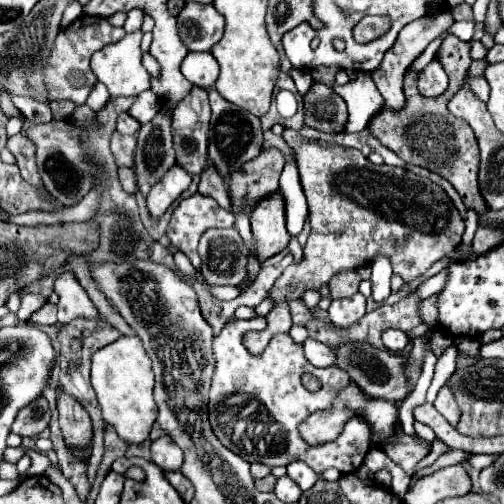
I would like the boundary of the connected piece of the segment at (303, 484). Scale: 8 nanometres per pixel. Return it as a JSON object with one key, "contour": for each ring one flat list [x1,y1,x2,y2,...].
{"contour":[[290,463,288,465,288,475,298,483,298,487,302,491,312,489,314,483,318,481,318,475,306,463]]}

